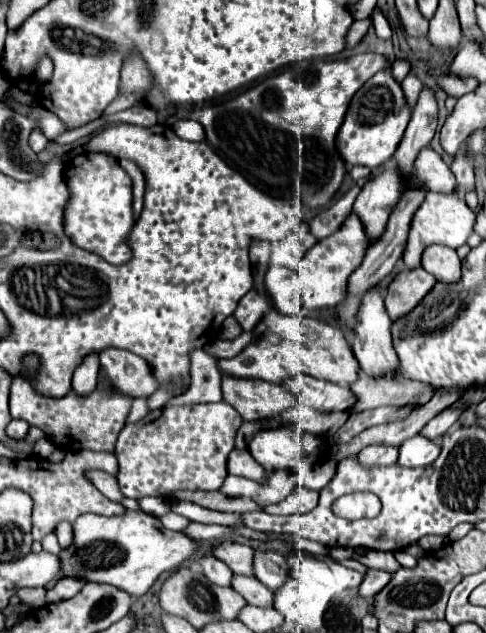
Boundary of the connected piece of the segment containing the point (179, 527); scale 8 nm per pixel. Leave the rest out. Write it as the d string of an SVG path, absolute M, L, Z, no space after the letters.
M175 512L165 514L165 516L161 518L161 522L165 524L165 528L178 532L185 530L185 528L191 524L191 520L189 520L189 518L179 516L179 514L175 514Z

